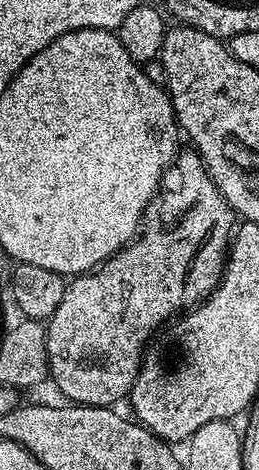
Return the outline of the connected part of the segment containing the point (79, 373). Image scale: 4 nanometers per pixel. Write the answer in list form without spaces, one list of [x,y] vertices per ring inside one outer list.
[[[186,149],[186,151],[182,150],[163,173],[160,190],[158,190],[153,200],[147,205],[145,215],[141,218],[139,234],[134,238],[133,242],[121,248],[120,251],[116,251],[116,253],[113,254],[108,261],[101,264],[100,267],[92,271],[86,271],[84,275],[70,278],[65,292],[63,293],[63,301],[59,301],[59,309],[55,309],[55,313],[47,320],[45,336],[47,337],[49,379],[51,383],[54,383],[54,385],[69,398],[66,400],[68,400],[70,404],[84,405],[86,407],[113,407],[117,405],[120,399],[122,402],[122,400],[128,396],[129,390],[133,387],[133,382],[137,376],[137,370],[141,367],[143,352],[146,350],[150,340],[154,338],[158,328],[170,317],[180,316],[182,313],[190,310],[194,304],[208,297],[212,291],[217,288],[218,283],[221,281],[221,272],[225,270],[227,252],[231,246],[231,240],[234,234],[234,213],[227,205],[227,201],[219,193],[219,189],[214,185],[208,169],[205,168],[205,162],[202,161],[200,155],[198,155],[196,151],[192,149]]]

